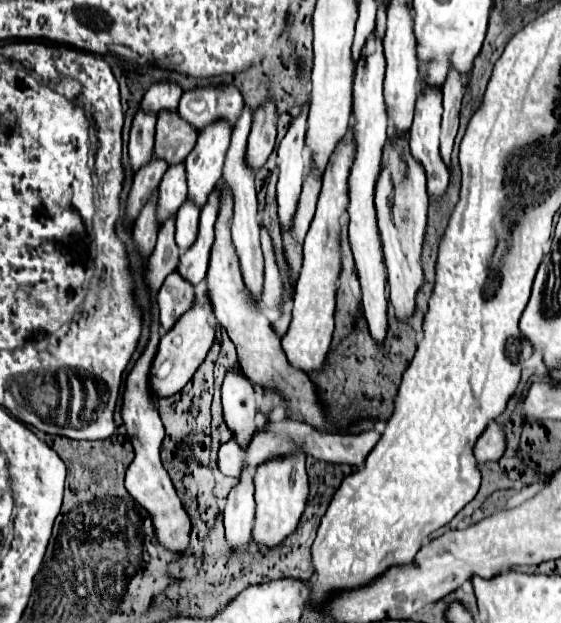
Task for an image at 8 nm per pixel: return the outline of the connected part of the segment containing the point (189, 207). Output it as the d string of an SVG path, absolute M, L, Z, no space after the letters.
M185 200L175 220L175 242L181 248L181 252L193 246L193 242L197 240L197 232L199 232L199 208L193 202Z

